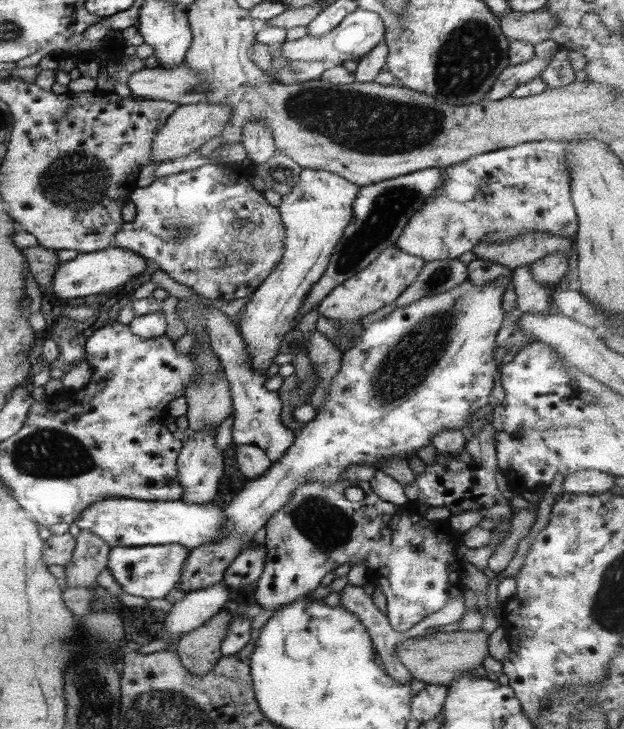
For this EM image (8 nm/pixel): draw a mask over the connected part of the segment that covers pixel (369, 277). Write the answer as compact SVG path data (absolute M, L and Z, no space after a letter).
M398 243L390 245L366 268L359 270L352 278L328 293L318 303L318 314L334 319L336 322L364 318L368 313L394 302L418 278L424 264L426 264L424 259L400 251Z

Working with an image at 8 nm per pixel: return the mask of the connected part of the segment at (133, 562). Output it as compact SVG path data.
M180 544L111 547L107 568L124 592L146 599L164 598L176 587L190 551Z

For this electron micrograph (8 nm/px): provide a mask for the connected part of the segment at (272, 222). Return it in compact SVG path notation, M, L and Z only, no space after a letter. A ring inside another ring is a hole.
M207 163L193 170L160 177L146 188L137 187L130 192L129 198L136 206L136 216L120 226L112 246L134 251L155 262L170 278L206 299L236 300L254 294L282 259L286 230L278 207L272 206L264 194L251 186L247 175L249 169Z

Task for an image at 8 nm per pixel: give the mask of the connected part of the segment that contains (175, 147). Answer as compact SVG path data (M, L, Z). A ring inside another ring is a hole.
M202 101L196 104L179 105L152 139L150 163L166 162L198 151L202 144L222 132L222 129L230 123L230 117L232 117L232 110L226 104L208 104Z

